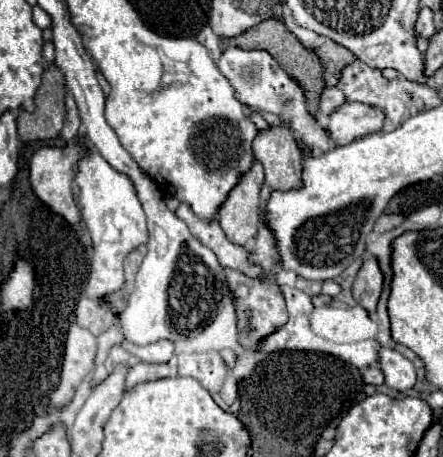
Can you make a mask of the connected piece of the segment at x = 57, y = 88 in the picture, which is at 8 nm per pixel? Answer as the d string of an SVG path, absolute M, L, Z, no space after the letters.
M55 64L43 72L43 82L35 94L35 110L19 110L17 130L25 142L59 136L65 118L65 78Z

